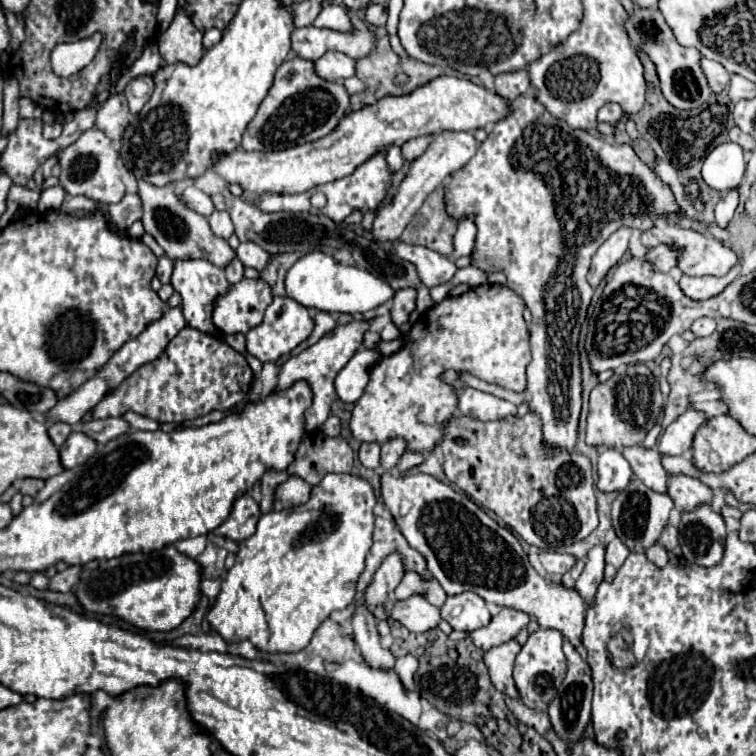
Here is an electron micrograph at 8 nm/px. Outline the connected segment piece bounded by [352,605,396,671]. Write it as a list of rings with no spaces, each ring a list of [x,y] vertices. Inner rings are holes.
[[[358,605],[352,615],[352,627],[354,627],[354,641],[360,647],[360,653],[368,667],[390,671],[394,669],[394,655],[380,645],[380,635],[376,631],[376,619],[374,615],[364,607]]]

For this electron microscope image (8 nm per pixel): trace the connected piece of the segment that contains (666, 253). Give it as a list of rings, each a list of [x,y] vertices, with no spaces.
[[[666,245],[650,247],[646,253],[646,263],[650,263],[656,271],[673,274],[673,279],[678,282],[682,277],[682,272],[678,269],[678,253],[670,251]]]

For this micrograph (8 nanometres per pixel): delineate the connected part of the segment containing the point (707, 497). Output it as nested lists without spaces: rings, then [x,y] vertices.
[[[672,475],[668,479],[668,495],[672,497],[678,511],[688,511],[696,509],[696,505],[712,503],[712,489],[706,487],[700,479],[686,475]]]

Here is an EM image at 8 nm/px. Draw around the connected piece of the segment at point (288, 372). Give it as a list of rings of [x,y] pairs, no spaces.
[[[350,321],[348,325],[338,325],[330,333],[326,333],[318,343],[310,345],[302,353],[290,357],[280,367],[280,381],[278,381],[278,387],[276,387],[278,391],[288,389],[298,379],[308,381],[312,391],[314,391],[314,401],[312,401],[310,409],[306,411],[306,429],[308,431],[318,429],[326,421],[326,417],[330,415],[330,405],[336,397],[334,379],[336,379],[338,371],[348,363],[348,359],[356,353],[356,349],[362,345],[362,339],[364,339],[364,333],[368,331],[368,327],[370,327],[370,321]]]

